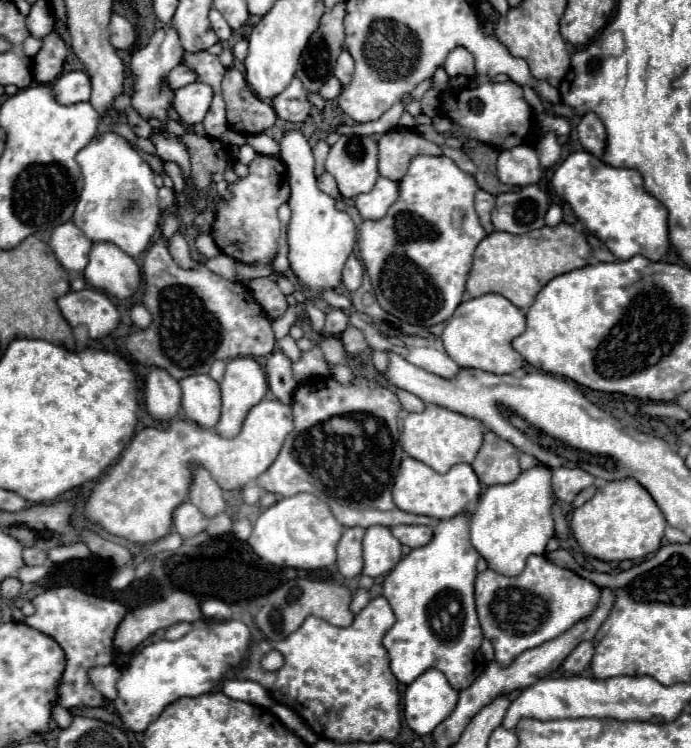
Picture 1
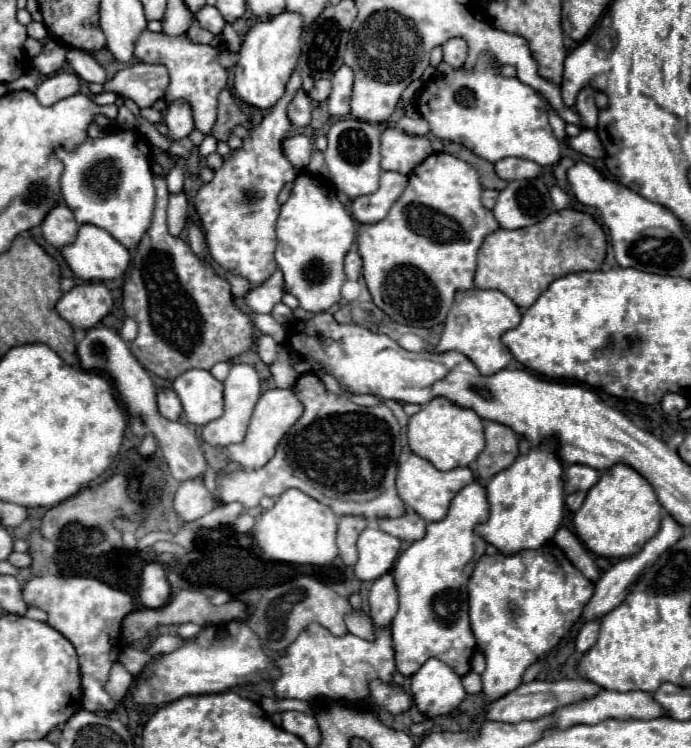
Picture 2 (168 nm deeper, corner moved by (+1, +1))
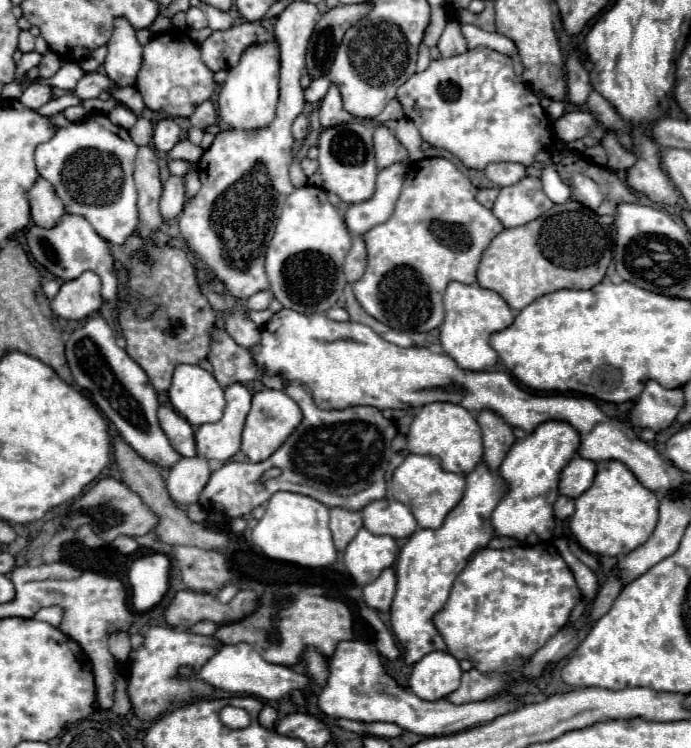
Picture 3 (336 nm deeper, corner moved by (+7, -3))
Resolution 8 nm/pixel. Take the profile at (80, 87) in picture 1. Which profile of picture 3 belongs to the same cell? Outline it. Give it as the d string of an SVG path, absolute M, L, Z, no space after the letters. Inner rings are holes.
M30 83L28 87L24 87L22 95L20 95L20 103L30 107L30 109L38 109L44 103L48 103L52 99L52 89L48 85L40 85L40 83Z

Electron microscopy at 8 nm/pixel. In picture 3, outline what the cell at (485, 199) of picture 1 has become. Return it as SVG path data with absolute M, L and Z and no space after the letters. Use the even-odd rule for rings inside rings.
M492 187L492 189L480 189L478 191L478 201L486 207L486 209L492 209L492 205L494 205L494 199L498 197L498 187Z

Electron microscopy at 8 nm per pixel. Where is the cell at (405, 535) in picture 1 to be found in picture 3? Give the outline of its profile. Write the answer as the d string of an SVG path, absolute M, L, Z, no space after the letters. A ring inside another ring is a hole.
M380 499L368 503L362 511L364 527L374 535L390 535L394 539L410 537L418 523L406 505L396 499Z

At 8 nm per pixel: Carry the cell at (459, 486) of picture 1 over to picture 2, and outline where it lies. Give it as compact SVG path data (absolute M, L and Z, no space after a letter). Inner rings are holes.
M401 452L398 460L398 475L396 475L398 495L404 501L404 505L408 505L412 511L416 511L428 523L444 519L454 495L472 481L474 481L474 473L470 467L456 467L452 471L438 471L430 461L422 459L414 453L404 455Z

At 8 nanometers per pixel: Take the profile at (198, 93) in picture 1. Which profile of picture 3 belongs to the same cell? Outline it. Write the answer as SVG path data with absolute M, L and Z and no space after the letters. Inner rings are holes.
M162 119L156 123L154 137L152 137L156 151L168 153L178 141L180 141L180 127L172 119Z

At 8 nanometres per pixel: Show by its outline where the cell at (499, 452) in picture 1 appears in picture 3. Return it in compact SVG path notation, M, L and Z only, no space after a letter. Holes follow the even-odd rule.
M478 411L476 421L482 429L484 437L484 463L496 471L508 453L508 449L514 445L516 437L512 433L512 427L494 411Z

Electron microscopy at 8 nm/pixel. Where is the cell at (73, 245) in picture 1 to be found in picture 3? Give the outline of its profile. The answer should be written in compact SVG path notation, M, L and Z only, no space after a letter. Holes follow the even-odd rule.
M38 177L34 187L30 187L28 201L32 221L40 227L52 227L64 215L64 205L58 199L54 187L42 177Z

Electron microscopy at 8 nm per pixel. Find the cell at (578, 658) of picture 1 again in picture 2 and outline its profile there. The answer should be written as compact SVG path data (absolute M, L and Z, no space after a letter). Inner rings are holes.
M600 621L584 623L584 625L578 629L578 635L576 635L576 651L578 651L578 653L584 655L584 653L596 643L598 629L600 629Z

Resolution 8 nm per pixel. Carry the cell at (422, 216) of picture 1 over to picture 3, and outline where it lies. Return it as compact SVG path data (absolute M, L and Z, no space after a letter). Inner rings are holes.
M420 159L410 165L392 217L362 235L368 249L368 267L362 279L352 285L352 291L368 315L400 331L432 331L444 321L442 297L446 285L450 281L474 283L484 249L504 231L494 213L476 201L476 193L478 189L470 179L448 159Z

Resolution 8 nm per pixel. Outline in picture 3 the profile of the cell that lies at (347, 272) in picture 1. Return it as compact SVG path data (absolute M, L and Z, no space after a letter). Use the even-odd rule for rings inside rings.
M354 237L352 249L344 261L344 275L348 283L358 281L364 275L364 269L366 269L366 247L364 247L362 237Z

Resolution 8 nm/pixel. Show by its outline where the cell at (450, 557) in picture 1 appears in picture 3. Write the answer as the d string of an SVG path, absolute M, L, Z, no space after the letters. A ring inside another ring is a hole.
M478 463L474 467L474 471L470 471L466 475L466 491L462 501L448 513L444 525L440 529L416 529L414 535L408 537L408 541L404 543L404 547L400 549L398 561L396 561L396 577L398 577L398 589L396 589L396 597L392 601L390 613L392 613L392 631L396 633L398 641L406 647L406 663L416 663L418 659L422 659L424 655L432 653L432 651L446 651L444 639L438 633L438 629L432 623L432 617L444 607L444 603L448 601L452 583L456 579L456 575L464 569L464 565L468 563L468 559L478 551L484 549L490 539L494 537L494 529L490 523L490 515L494 511L494 507L498 505L498 501L506 495L508 491L508 483L500 477L500 473L494 473L486 467L486 463Z

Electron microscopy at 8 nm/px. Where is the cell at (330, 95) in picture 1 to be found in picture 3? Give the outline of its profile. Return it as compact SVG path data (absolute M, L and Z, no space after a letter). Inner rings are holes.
M318 77L318 79L314 79L314 81L310 83L310 87L306 89L306 101L308 101L308 103L320 103L322 97L326 95L328 87L330 87L328 77Z

